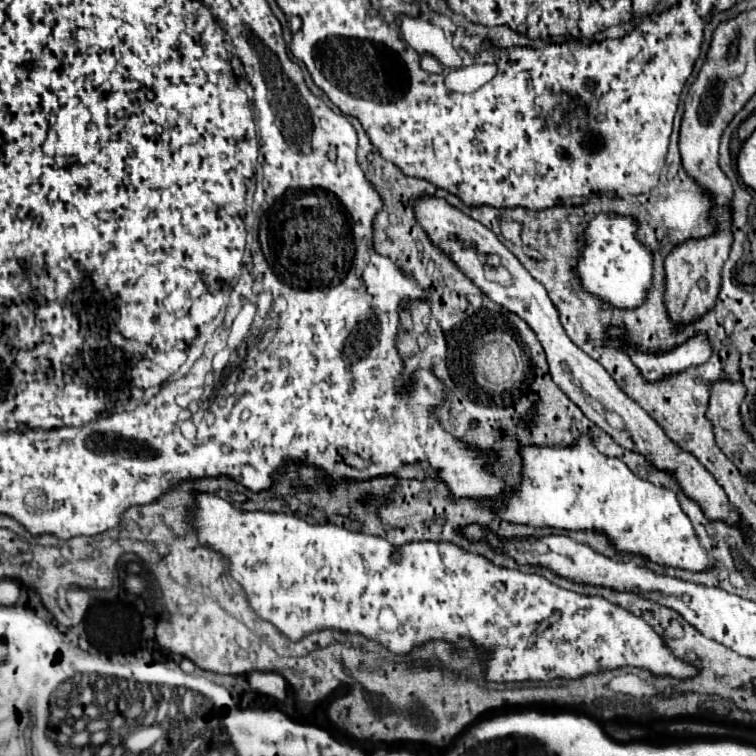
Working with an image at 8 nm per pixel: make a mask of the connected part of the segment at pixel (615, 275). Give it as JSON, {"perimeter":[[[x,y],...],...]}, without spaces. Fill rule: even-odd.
{"perimeter":[[[599,214],[587,228],[587,244],[573,270],[581,280],[582,288],[619,308],[637,308],[647,294],[653,278],[651,252],[635,240],[635,222],[625,216]]]}

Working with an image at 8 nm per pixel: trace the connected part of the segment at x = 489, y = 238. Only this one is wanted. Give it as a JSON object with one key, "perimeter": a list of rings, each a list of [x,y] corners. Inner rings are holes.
{"perimeter":[[[441,198],[417,200],[417,218],[421,220],[425,232],[429,232],[433,244],[445,248],[445,252],[449,252],[451,260],[457,264],[457,268],[461,268],[461,272],[465,272],[465,276],[469,276],[493,302],[521,316],[533,328],[547,354],[553,382],[567,394],[567,398],[573,404],[581,408],[581,412],[593,424],[605,430],[619,446],[643,454],[655,468],[665,468],[673,472],[683,492],[701,504],[705,516],[709,516],[711,520],[725,520],[731,524],[737,522],[739,514],[729,504],[723,488],[715,482],[715,478],[699,464],[695,456],[691,456],[689,452],[681,452],[665,436],[661,426],[635,400],[621,392],[621,388],[597,360],[587,356],[569,340],[545,288],[537,280],[533,280],[533,276],[521,266],[521,262],[497,240],[497,236],[493,236],[493,232],[489,232],[489,228],[477,224],[473,218],[465,216],[461,210],[449,206]]]}

